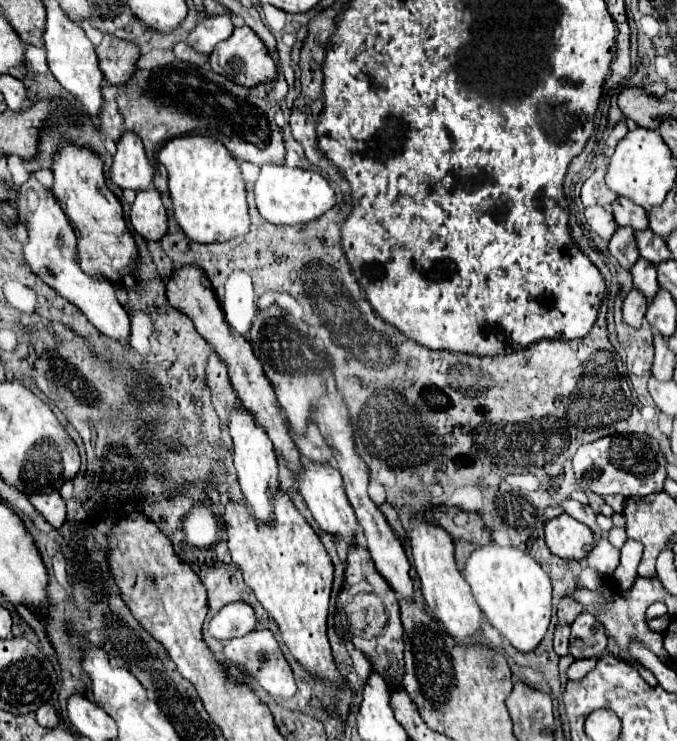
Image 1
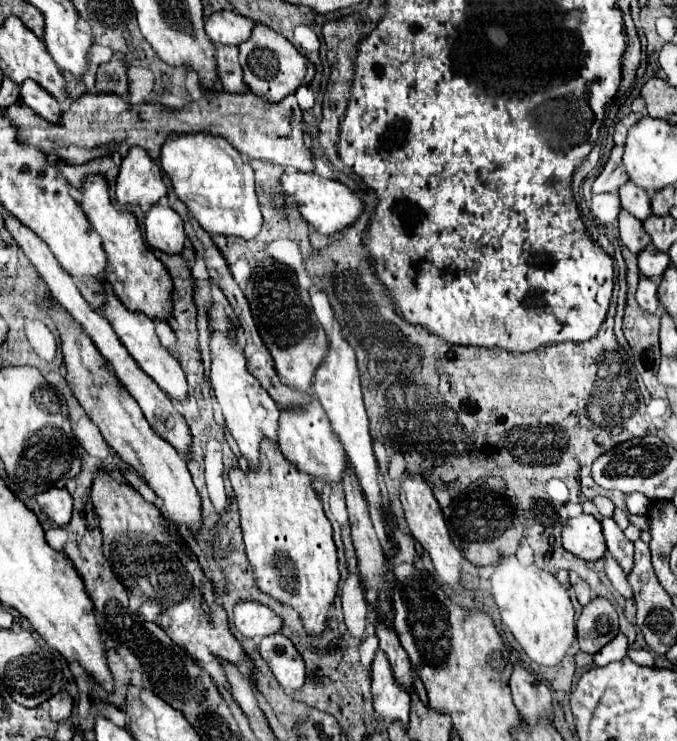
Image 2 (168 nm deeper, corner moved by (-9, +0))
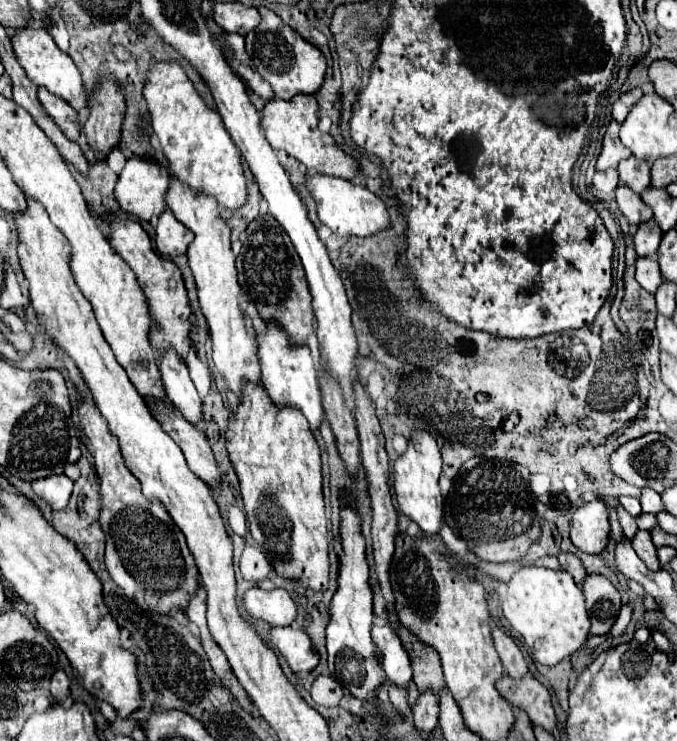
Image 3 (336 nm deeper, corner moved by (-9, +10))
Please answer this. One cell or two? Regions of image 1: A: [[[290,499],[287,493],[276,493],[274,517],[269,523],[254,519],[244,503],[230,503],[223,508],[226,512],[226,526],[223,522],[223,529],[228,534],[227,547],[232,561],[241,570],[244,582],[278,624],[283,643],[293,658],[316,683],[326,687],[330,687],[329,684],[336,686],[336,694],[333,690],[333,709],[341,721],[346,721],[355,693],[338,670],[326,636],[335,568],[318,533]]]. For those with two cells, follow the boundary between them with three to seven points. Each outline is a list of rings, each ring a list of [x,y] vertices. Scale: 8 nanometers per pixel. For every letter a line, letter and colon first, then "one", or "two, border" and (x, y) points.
A: one

